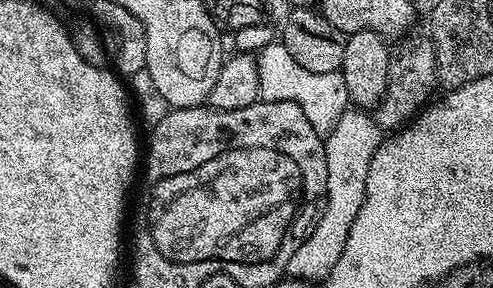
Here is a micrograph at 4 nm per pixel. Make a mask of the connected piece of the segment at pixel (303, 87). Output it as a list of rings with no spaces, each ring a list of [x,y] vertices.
[[[273,43],[261,49],[256,57],[258,67],[259,100],[262,101],[289,101],[298,103],[302,111],[306,111],[306,119],[310,119],[310,127],[322,135],[332,132],[338,119],[350,108],[346,83],[343,72],[319,73],[306,71],[294,60],[294,55],[286,51],[283,43]]]

